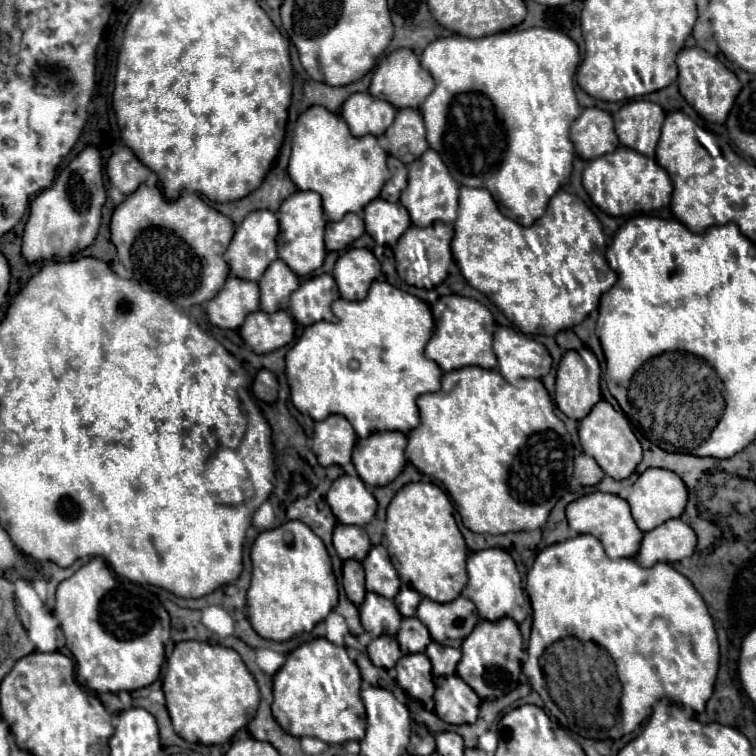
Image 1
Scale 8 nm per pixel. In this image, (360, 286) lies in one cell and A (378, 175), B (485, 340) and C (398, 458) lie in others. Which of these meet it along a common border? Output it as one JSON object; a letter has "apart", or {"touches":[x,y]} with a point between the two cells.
{"A":"apart","B":"apart","C":"apart"}

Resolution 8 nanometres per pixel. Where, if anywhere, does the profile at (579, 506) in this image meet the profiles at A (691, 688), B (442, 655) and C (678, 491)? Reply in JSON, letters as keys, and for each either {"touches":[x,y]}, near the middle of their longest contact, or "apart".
{"A":{"touches":[603,548]},"B":"apart","C":{"touches":[633,518]}}

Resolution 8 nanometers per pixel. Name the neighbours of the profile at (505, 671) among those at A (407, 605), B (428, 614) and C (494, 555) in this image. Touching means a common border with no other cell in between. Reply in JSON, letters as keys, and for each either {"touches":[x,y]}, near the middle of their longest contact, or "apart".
{"A":"apart","B":{"touches":[469,634]},"C":{"touches":[500,618]}}

